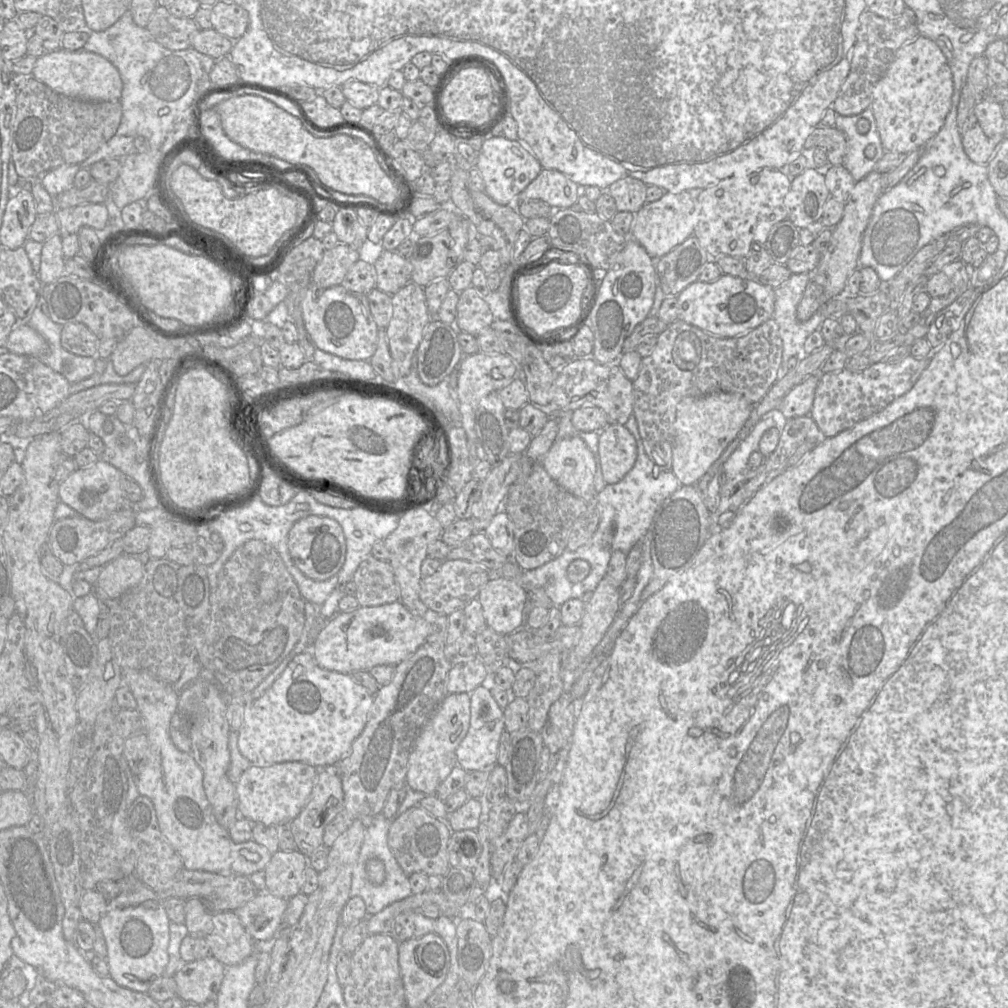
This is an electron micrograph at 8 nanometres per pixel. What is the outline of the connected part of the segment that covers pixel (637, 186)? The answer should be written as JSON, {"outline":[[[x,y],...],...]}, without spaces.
{"outline":[[[625,177],[611,184],[606,191],[615,201],[617,211],[637,213],[646,203],[647,185],[642,181]]]}

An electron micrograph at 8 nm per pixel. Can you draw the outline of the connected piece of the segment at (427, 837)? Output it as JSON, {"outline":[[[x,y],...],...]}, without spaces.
{"outline":[[[413,806],[394,820],[388,832],[388,846],[406,875],[424,873],[428,876],[444,876],[451,867],[447,845],[453,831],[446,821],[430,815],[419,806]]]}

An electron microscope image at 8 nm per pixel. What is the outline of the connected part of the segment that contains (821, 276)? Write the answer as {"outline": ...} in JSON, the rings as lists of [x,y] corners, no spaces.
{"outline":[[[872,170],[865,178],[856,182],[849,200],[844,206],[840,222],[832,229],[832,238],[828,249],[821,255],[821,259],[812,273],[812,280],[823,287],[826,302],[846,294],[846,284],[849,276],[860,268],[859,256],[865,229],[872,215],[873,208],[883,193],[882,176]]]}

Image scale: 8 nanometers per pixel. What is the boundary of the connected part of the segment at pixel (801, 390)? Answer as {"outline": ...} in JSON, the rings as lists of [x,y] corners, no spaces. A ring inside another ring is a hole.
{"outline":[[[820,373],[808,376],[784,396],[778,410],[786,419],[809,415],[819,378]]]}

